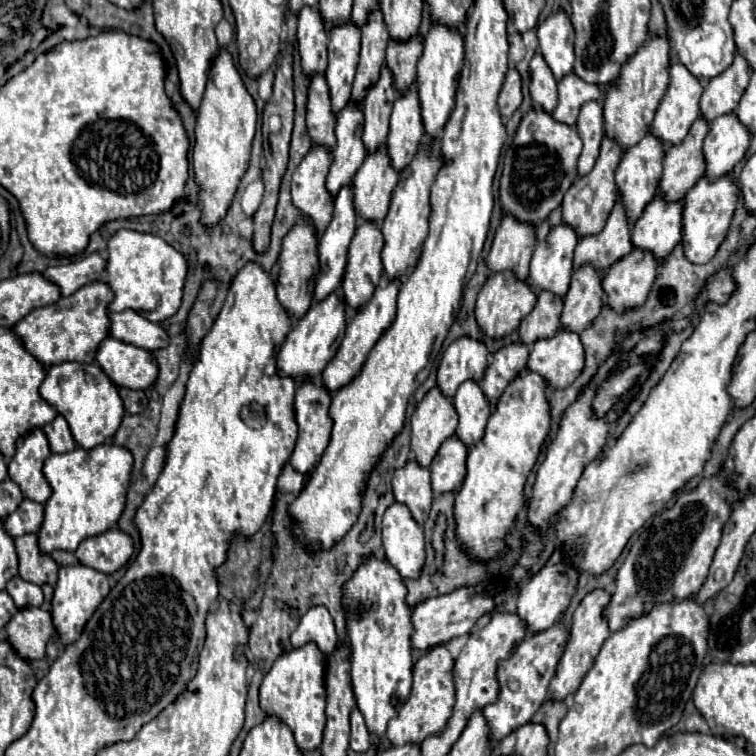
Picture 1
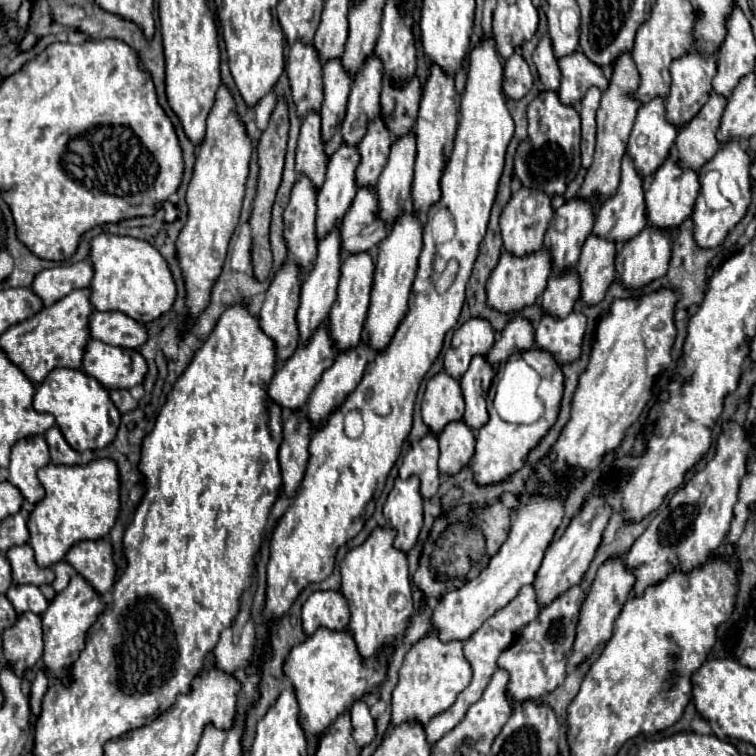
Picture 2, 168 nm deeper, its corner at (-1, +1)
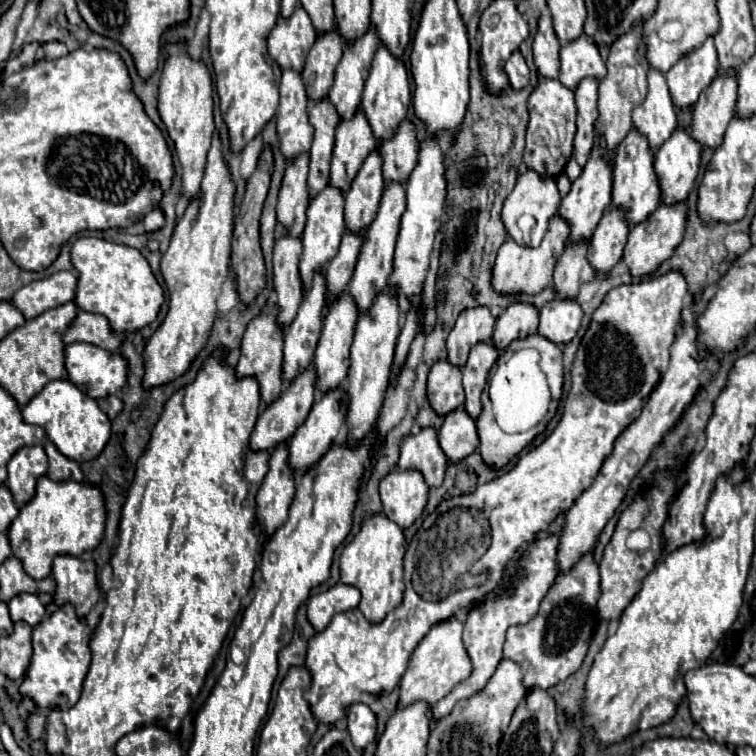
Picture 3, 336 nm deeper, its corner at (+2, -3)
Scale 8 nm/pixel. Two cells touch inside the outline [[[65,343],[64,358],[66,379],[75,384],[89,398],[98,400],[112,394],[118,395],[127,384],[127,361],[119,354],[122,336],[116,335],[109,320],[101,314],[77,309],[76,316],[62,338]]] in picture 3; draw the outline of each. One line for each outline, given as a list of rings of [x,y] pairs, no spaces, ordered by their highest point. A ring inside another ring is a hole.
[[[77,309],[76,316],[63,334],[62,340],[65,345],[72,342],[87,342],[100,346],[103,350],[115,352],[121,346],[122,336],[111,330],[109,320],[105,316]]]
[[[72,342],[65,346],[64,358],[66,379],[95,401],[112,394],[118,395],[127,384],[127,361],[118,351],[109,352],[87,342]]]

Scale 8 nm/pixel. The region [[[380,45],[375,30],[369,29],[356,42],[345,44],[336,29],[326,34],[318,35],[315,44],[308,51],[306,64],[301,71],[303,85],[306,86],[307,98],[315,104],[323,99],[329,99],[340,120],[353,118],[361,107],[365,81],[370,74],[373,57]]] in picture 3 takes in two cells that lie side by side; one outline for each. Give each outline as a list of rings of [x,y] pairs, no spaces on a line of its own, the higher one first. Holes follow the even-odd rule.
[[[336,29],[318,35],[315,44],[308,51],[306,64],[301,71],[303,85],[306,86],[307,98],[315,104],[326,99],[333,86],[335,70],[341,61],[344,40]]]
[[[372,29],[356,42],[344,45],[333,86],[326,97],[335,107],[340,120],[353,118],[360,109],[365,81],[379,45],[380,41]]]

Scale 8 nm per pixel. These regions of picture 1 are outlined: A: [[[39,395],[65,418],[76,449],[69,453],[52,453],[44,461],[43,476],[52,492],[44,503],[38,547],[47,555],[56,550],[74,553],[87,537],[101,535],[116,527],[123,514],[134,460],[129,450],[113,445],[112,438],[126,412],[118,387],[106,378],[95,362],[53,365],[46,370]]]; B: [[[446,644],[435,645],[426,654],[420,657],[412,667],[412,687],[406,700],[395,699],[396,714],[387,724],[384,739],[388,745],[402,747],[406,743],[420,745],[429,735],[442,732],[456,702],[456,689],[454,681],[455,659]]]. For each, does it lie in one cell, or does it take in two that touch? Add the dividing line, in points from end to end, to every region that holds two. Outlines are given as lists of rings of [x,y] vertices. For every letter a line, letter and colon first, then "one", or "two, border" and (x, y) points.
A: two, border (111, 442), (102, 442), (88, 449), (76, 446)
B: one

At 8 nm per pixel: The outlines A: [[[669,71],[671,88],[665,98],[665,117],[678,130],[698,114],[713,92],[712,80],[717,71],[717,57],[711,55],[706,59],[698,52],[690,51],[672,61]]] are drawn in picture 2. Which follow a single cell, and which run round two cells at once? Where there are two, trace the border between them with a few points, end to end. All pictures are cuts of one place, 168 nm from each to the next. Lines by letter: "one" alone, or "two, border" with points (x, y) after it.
A: one

